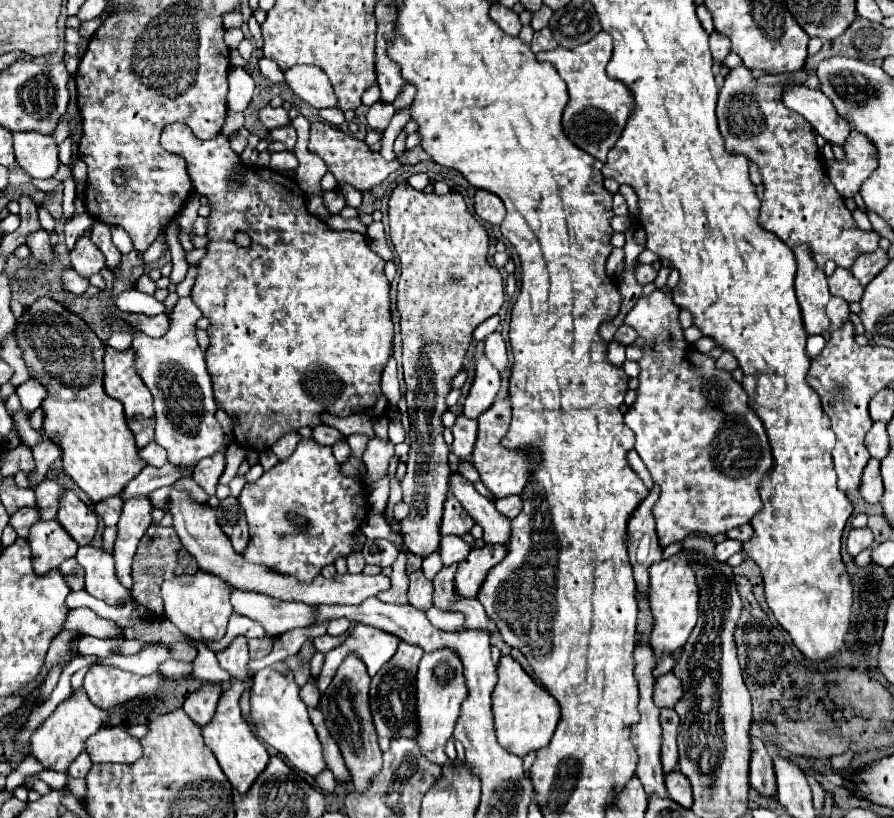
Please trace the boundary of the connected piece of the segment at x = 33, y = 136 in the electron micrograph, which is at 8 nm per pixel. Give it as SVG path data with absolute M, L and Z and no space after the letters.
M13 132L17 164L37 180L53 178L59 170L57 146L53 136L39 136L37 132Z

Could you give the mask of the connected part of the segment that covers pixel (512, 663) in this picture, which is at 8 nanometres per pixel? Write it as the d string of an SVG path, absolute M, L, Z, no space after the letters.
M501 656L497 664L497 678L499 680L493 688L491 698L493 698L493 722L499 744L507 748L511 754L521 758L531 750L547 746L561 716L561 708L555 702L555 698L549 692L545 692L545 688L537 684L511 656Z

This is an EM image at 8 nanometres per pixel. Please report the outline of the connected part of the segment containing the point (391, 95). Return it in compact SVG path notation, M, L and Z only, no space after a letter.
M377 48L377 82L383 102L393 102L405 86L403 76L399 76L399 66L387 56L385 48Z

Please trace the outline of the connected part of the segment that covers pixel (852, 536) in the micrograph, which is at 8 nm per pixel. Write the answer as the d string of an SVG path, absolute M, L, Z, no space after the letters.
M853 528L847 536L847 552L851 556L857 556L871 544L873 544L873 532L869 528Z

